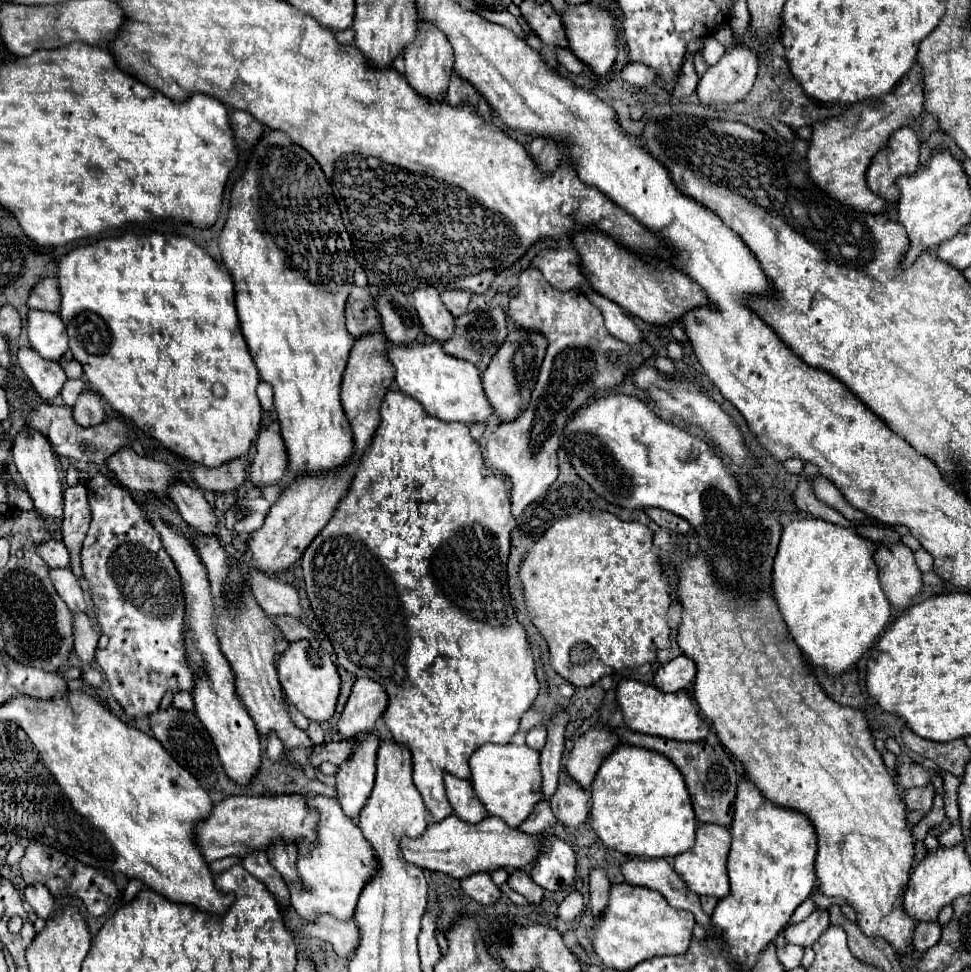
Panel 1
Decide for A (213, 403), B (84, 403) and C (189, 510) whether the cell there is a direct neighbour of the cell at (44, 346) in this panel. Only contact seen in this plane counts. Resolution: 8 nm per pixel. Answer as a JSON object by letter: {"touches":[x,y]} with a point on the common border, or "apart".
{"A":{"touches":[65,329]},"B":"apart","C":"apart"}

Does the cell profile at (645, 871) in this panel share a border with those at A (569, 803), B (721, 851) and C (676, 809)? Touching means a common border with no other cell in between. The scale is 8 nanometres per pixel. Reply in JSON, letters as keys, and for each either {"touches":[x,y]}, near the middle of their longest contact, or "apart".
{"A":"apart","B":{"touches":[684,881]},"C":{"touches":[646,858]}}

